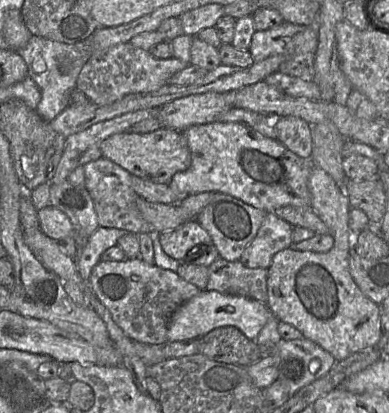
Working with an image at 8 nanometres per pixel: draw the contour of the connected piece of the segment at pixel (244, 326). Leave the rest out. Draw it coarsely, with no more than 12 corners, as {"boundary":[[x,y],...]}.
{"boundary":[[203,290],[178,307],[167,341],[234,326],[256,340],[272,316],[265,303]]}

